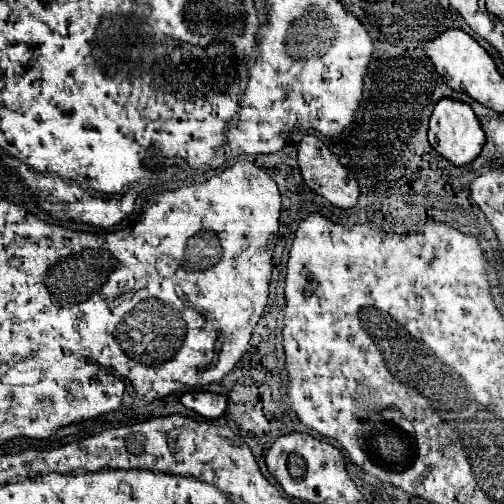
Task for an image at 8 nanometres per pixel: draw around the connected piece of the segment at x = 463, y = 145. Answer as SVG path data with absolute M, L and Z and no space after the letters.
M442 98L436 104L436 108L432 112L432 118L430 118L428 142L440 156L444 156L454 166L466 166L466 164L470 164L478 158L486 138L484 138L484 132L480 128L480 122L478 122L476 114L470 110L468 104L452 100L452 98Z

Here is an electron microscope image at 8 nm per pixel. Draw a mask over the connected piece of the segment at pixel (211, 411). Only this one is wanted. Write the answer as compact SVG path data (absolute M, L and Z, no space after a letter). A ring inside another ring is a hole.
M192 390L182 395L182 404L204 418L220 418L226 410L226 396Z

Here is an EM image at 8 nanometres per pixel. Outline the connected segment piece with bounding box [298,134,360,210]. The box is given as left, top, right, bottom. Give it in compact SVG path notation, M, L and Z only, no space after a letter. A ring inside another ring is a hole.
M308 134L308 136L304 136L304 140L300 142L300 148L298 148L298 166L300 166L300 172L302 172L302 178L304 178L306 186L308 186L312 192L324 196L332 206L344 208L344 210L356 206L358 194L360 194L356 180L350 180L350 178L348 178L346 168L344 168L344 166L338 162L338 158L326 148L326 144L320 142L316 136Z

